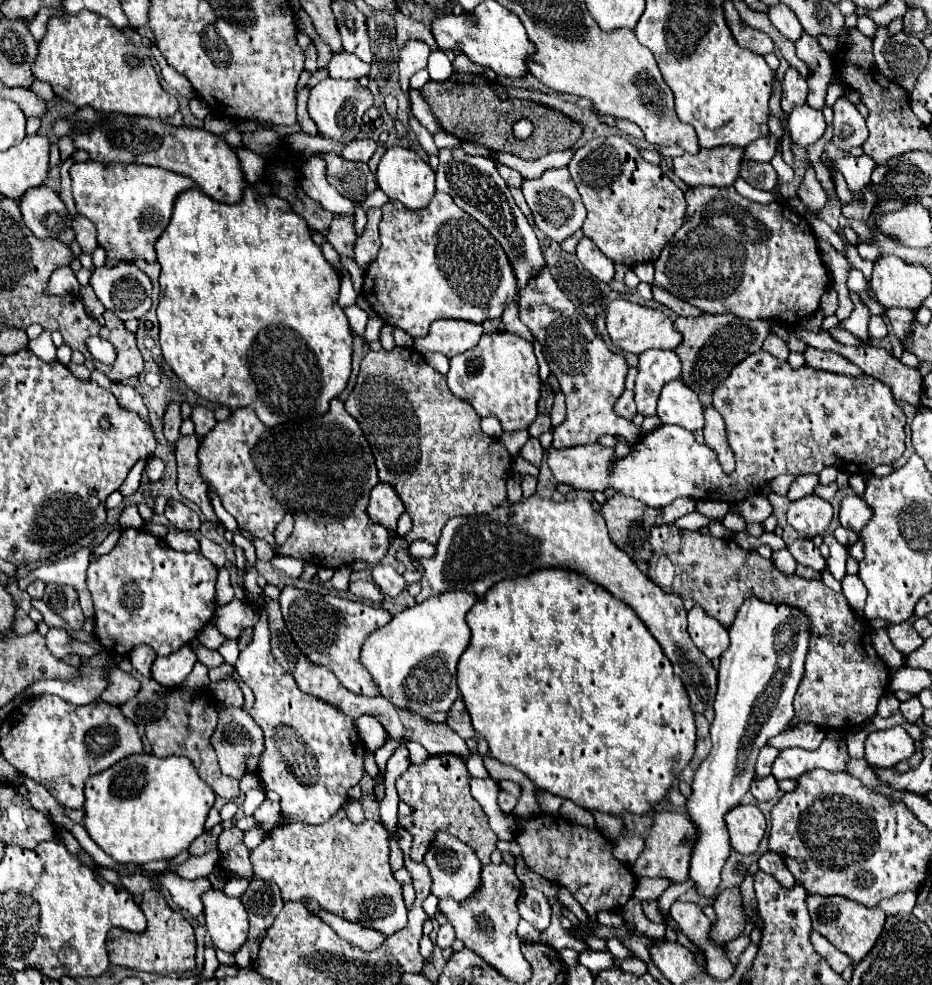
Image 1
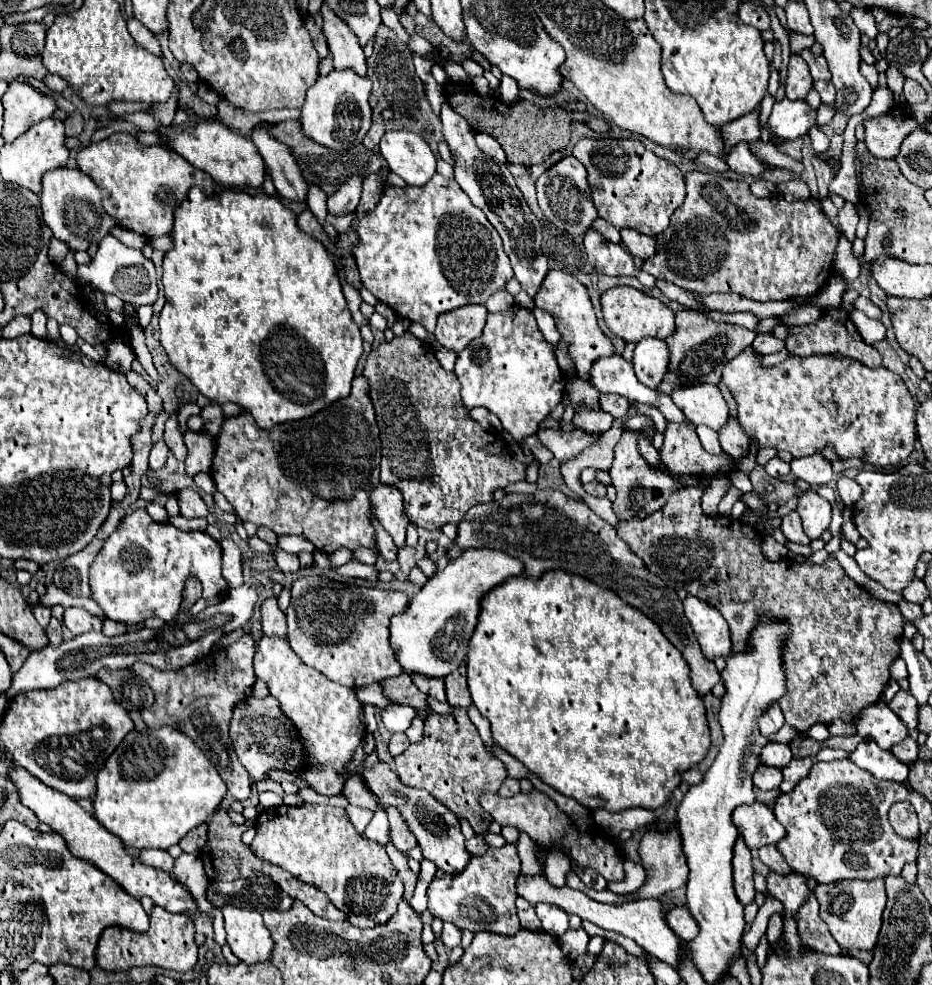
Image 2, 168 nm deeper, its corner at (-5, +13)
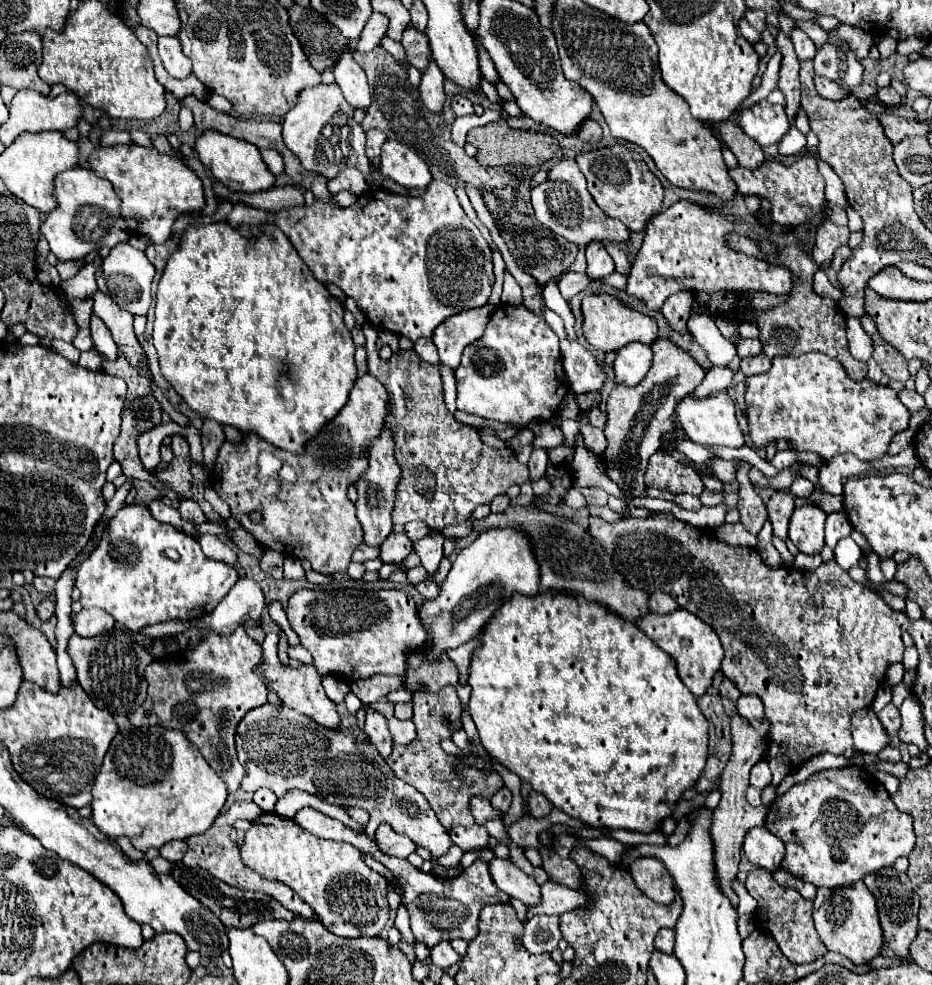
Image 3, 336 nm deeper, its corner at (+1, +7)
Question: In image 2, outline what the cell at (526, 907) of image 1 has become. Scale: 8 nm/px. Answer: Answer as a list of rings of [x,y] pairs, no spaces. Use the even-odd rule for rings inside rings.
[[[536,903],[536,915],[542,921],[542,929],[554,937],[560,937],[568,931],[568,913],[550,903]]]

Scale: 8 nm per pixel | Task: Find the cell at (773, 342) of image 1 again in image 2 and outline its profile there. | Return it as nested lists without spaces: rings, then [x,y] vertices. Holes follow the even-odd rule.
[[[758,333],[752,347],[756,353],[768,355],[768,353],[778,353],[780,349],[784,349],[784,341],[774,337],[774,333]]]

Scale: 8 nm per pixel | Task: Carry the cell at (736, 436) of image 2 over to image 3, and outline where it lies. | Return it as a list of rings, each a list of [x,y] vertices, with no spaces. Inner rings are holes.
[[[740,461],[740,467],[738,467],[738,483],[740,483],[740,499],[738,499],[738,513],[740,513],[740,521],[742,525],[758,535],[758,531],[762,529],[764,521],[768,519],[768,513],[766,513],[766,505],[762,503],[762,499],[756,495],[756,491],[752,489],[752,483],[748,479],[748,471],[750,471],[750,465],[746,461]]]

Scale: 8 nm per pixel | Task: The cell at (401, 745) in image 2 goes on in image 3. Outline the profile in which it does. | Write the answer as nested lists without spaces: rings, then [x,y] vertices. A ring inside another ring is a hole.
[[[368,709],[366,711],[366,723],[364,723],[364,731],[370,739],[370,743],[378,749],[378,753],[386,759],[392,751],[392,737],[388,733],[388,725],[386,725],[386,717],[376,711],[376,709]]]

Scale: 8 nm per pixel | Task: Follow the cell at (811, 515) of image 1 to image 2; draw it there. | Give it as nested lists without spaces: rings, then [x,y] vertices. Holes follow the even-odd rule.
[[[804,491],[798,497],[798,515],[802,519],[802,527],[804,533],[810,539],[820,539],[820,535],[828,529],[830,525],[830,517],[832,517],[832,507],[830,503],[820,497],[814,491]]]

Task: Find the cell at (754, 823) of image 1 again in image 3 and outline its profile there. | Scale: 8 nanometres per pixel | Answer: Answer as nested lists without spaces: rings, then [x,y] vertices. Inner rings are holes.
[[[752,827],[744,839],[744,855],[756,867],[774,873],[784,859],[784,843],[766,827]]]

